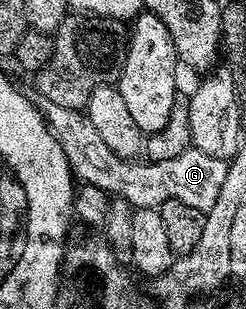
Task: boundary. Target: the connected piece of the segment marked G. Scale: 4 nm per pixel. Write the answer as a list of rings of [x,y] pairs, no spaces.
[[[50,103],[43,108],[43,113],[48,128],[52,130],[52,136],[62,145],[68,165],[81,184],[89,183],[107,191],[109,196],[125,199],[134,209],[159,209],[164,200],[177,199],[182,201],[182,205],[190,205],[207,213],[214,201],[218,201],[218,189],[222,189],[222,181],[226,181],[228,172],[228,163],[225,160],[209,157],[194,146],[187,147],[171,161],[150,163],[123,159],[106,145],[106,141],[102,141],[102,137],[98,137],[98,129],[94,129],[84,111],[62,109],[62,105]]]

